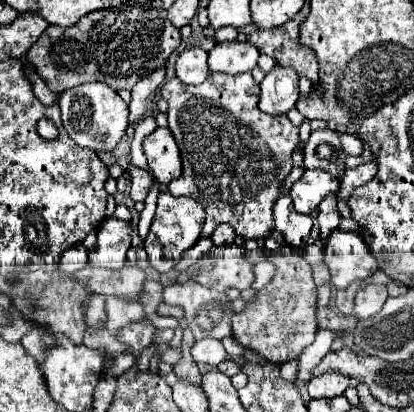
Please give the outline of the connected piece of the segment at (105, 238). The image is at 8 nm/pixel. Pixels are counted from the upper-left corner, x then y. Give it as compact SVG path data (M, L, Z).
M109 217L97 231L97 251L89 251L89 265L117 271L125 265L127 249L131 247L131 223Z

